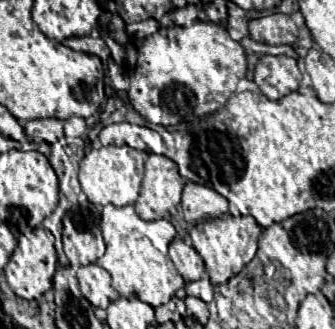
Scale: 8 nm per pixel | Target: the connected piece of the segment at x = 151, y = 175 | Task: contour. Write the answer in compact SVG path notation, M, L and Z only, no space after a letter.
M150 154L146 160L146 174L142 180L140 198L134 208L142 220L160 220L176 214L182 188L188 180L178 174L174 160Z

